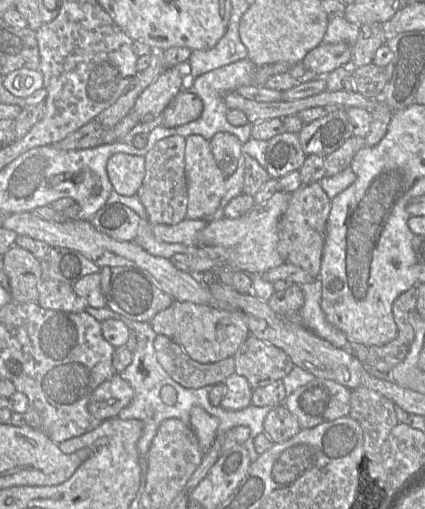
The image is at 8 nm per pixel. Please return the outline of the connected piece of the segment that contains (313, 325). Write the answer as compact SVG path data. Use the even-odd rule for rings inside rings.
M315 279L311 283L301 285L301 289L304 294L304 304L299 312L300 323L336 348L353 355L353 349L346 336L327 321L322 311L322 282Z

